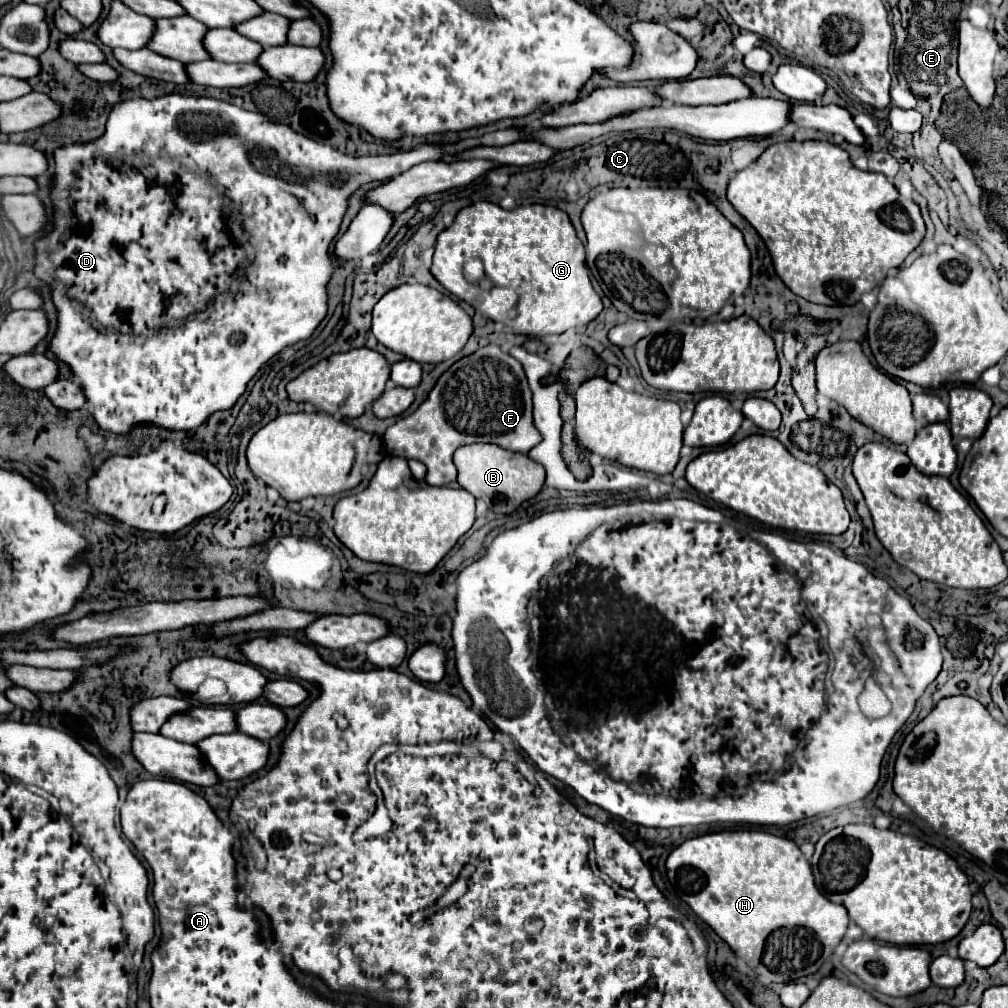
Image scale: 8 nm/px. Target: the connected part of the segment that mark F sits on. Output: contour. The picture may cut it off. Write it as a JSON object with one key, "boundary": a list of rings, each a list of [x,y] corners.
{"boundary":[[[490,344],[458,362],[438,378],[436,386],[416,412],[390,426],[382,438],[388,456],[424,462],[428,468],[426,482],[432,486],[446,486],[456,480],[452,454],[458,446],[488,442],[510,452],[526,454],[542,440],[532,422],[532,392],[516,358],[500,346]]]}

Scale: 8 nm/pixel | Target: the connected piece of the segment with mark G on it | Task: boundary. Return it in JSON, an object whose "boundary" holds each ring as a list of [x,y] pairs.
{"boundary":[[[482,200],[462,208],[452,226],[440,232],[430,272],[450,294],[468,302],[482,316],[514,328],[516,334],[562,334],[568,328],[586,326],[602,312],[602,300],[590,284],[584,246],[568,214],[546,204],[504,210]]]}

